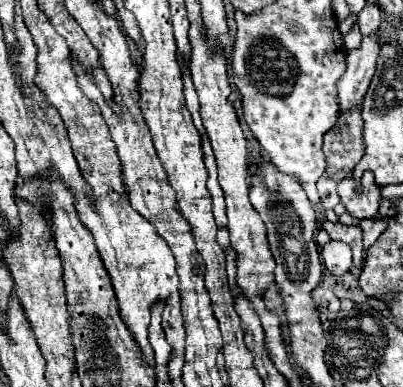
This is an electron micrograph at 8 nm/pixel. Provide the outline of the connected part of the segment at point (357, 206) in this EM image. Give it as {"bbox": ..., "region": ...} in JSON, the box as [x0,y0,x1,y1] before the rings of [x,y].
{"bbox":[338,170,382,220],"region":[[[370,170],[364,172],[364,190],[356,192],[356,180],[350,176],[338,184],[340,202],[346,206],[346,212],[358,220],[374,218],[378,214],[378,206],[382,202],[382,186],[374,182],[374,174]]]}

